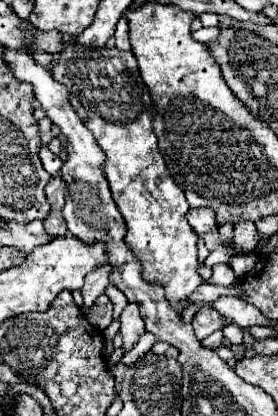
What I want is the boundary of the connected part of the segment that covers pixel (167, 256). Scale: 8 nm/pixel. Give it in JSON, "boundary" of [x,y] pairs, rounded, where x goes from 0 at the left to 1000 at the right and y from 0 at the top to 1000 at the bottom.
{"boundary":[[[223,82],[223,106],[223,125],[187,135],[180,173],[288,236],[317,269],[309,308],[338,322],[353,351],[381,370],[367,413],[460,543],[446,577],[511,635],[511,663],[540,678],[576,678],[604,726],[655,745],[647,726],[727,683],[712,659],[712,567],[669,529],[683,495],[655,452],[619,438],[590,375],[568,361],[568,337],[547,313],[554,255],[540,221],[504,188],[489,139],[475,125],[432,125],[424,115],[281,111],[252,82]]]}

